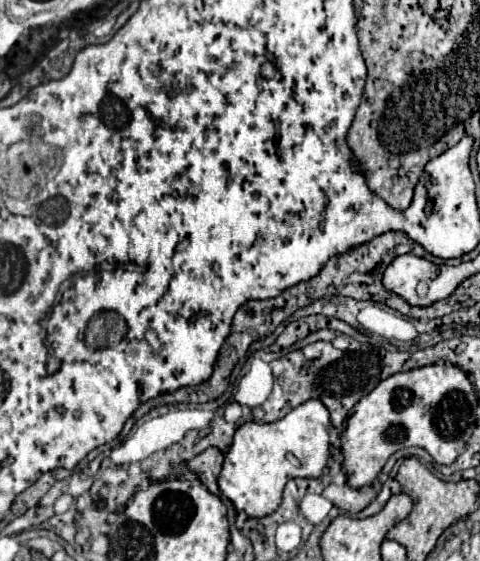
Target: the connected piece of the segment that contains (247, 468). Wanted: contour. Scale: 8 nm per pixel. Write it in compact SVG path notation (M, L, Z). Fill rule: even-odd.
M307 400L301 406L293 408L285 418L271 422L271 424L257 424L257 422L245 422L243 426L237 428L233 444L229 452L225 454L223 470L219 476L219 490L223 496L227 496L237 510L247 512L251 518L261 518L277 510L281 504L281 494L283 486L292 478L319 478L323 474L323 468L327 466L329 460L329 412L321 404L321 400ZM281 464L287 468L281 470Z

